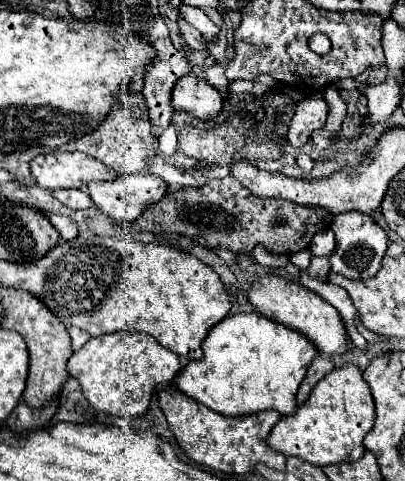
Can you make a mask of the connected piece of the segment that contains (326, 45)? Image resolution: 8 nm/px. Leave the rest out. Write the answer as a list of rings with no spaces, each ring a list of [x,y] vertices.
[[[313,34],[308,43],[310,48],[317,54],[327,54],[331,49],[331,42],[325,34]]]

